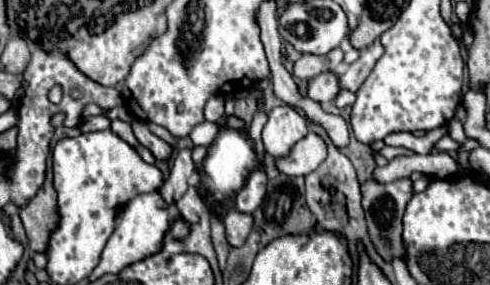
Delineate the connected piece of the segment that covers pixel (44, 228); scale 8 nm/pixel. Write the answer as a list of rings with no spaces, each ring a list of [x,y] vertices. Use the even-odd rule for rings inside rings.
[[[50,169],[38,193],[28,201],[28,205],[20,207],[20,219],[24,223],[30,249],[46,251],[48,233],[56,227],[56,191],[52,187]]]

